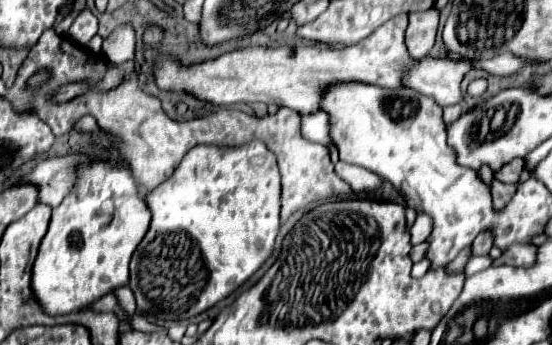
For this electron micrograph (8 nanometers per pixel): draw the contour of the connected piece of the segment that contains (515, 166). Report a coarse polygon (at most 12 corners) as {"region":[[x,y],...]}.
{"region":[[524,160],[506,162],[496,172],[502,182],[518,182]]}

